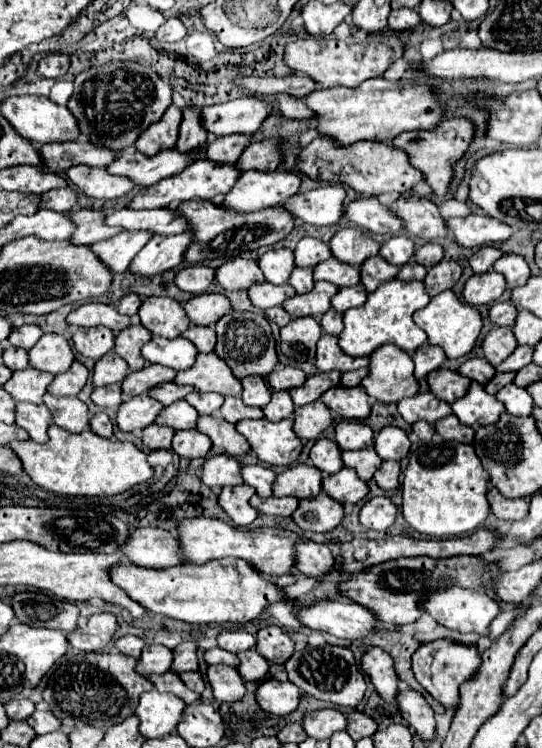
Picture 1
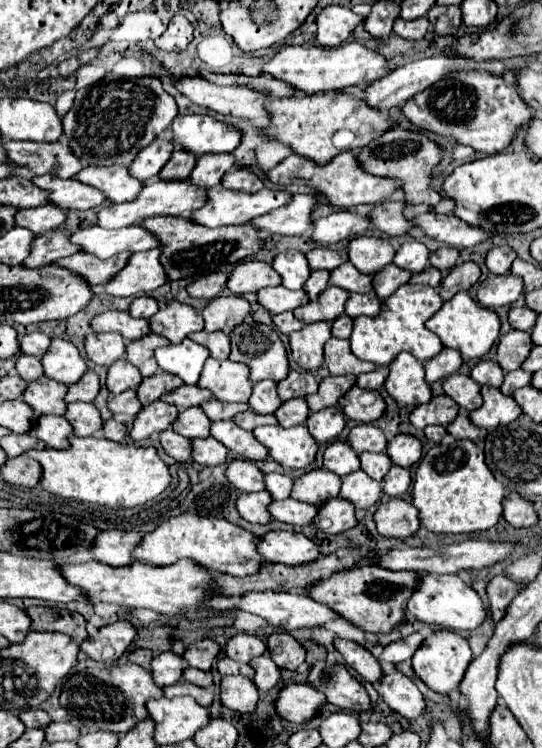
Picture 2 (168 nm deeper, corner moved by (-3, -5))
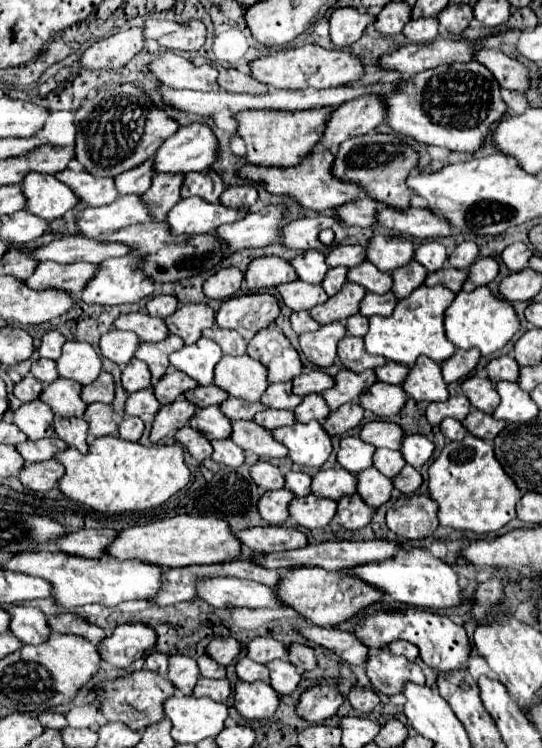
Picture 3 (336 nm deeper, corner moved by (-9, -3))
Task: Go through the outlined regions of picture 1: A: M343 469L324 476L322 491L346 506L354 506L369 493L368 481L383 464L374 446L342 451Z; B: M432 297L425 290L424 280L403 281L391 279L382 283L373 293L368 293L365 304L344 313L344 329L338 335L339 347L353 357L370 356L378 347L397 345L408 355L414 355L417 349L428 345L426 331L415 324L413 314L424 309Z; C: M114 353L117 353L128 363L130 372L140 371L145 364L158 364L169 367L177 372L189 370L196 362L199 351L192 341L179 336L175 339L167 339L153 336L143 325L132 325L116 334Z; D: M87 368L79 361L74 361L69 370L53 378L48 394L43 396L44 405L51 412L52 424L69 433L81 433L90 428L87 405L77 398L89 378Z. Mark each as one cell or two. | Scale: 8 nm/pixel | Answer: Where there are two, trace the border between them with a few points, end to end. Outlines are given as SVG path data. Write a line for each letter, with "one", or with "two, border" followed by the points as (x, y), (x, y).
A: two, border (344, 466), (351, 468), (362, 480), (367, 482)
B: one
C: two, border (153, 336), (141, 348), (141, 354), (147, 362)
D: two, border (48, 394), (62, 396), (76, 396)

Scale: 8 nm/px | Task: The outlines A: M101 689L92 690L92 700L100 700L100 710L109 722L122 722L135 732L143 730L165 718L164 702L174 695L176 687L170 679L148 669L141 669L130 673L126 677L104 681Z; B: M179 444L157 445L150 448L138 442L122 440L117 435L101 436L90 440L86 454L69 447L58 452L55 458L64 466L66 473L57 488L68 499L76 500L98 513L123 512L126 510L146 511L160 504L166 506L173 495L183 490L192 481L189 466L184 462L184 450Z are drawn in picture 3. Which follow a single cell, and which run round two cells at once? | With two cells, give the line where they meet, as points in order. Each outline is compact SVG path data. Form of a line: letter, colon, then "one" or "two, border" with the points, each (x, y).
A: one
B: one

